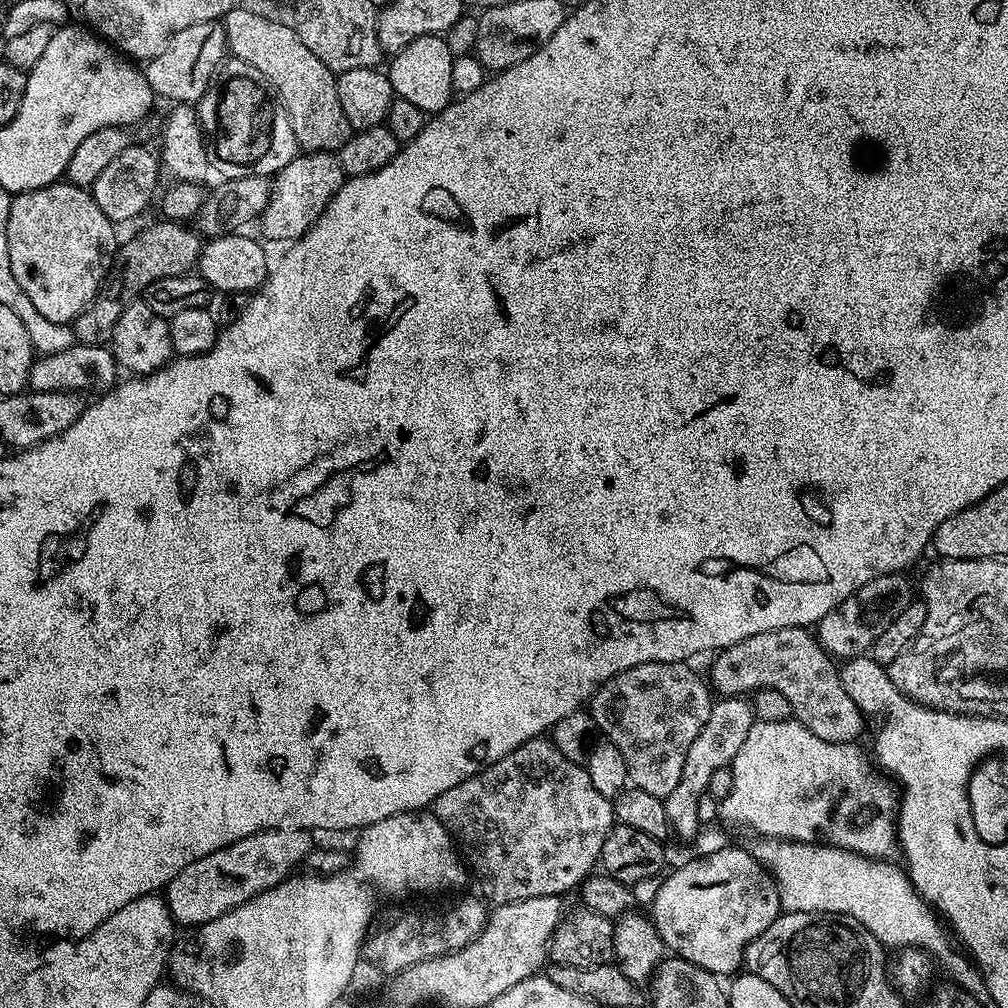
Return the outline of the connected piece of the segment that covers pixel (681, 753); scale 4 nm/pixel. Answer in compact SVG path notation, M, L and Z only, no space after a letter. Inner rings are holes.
M684 662L639 664L608 679L601 688L596 689L590 701L593 725L597 729L601 728L606 739L614 742L618 750L622 750L629 781L646 794L663 798L670 794L670 790L674 790L674 786L678 786L678 778L682 778L682 766L686 766L686 753L689 752L694 738L698 738L702 726L706 726L706 718L710 718L714 703L713 693L705 677L703 680L694 669L688 667L692 666Z

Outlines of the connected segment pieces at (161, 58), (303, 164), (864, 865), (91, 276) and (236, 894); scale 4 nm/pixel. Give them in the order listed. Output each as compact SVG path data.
M220 20L194 22L194 26L186 26L186 30L178 30L178 34L170 38L162 54L147 61L143 69L144 76L150 82L153 93L157 97L165 96L172 104L195 105L212 85L212 77L219 72L220 65L228 55L228 38Z
M336 152L297 154L271 181L272 193L263 215L258 220L259 226L264 227L265 234L272 240L299 240L308 233L310 226L314 226L314 222L318 222L345 179L346 173Z
M760 838L755 842L757 844L751 845L750 851L771 872L776 884L779 885L780 906L784 912L833 912L850 918L858 918L858 922L862 922L862 926L866 926L870 934L877 936L880 943L889 949L923 948L935 958L939 967L941 964L956 979L953 980L955 987L963 988L982 1006L992 1004L992 995L979 968L957 947L949 929L942 923L941 917L916 892L915 886L912 885L903 867L895 868L895 863L870 856L859 856L857 852L825 846L820 842L802 844L798 840L773 840L771 838Z
M57 182L12 196L8 215L10 266L14 270L14 278L18 278L18 286L22 286L42 318L50 318L50 322L55 324L71 325L93 298L100 295L106 277L114 268L118 251L116 228L114 221L102 214L91 191L78 184Z
M271 828L265 832L254 834L250 838L242 838L222 850L214 850L214 854L206 854L206 858L186 866L186 870L182 870L182 874L175 876L166 885L166 899L173 919L180 926L205 924L218 918L224 912L229 912L237 908L238 905L245 904L250 898L274 887L280 881L287 880L299 869L296 868L299 864L303 865L307 861L309 852L313 851L314 844L308 836L311 835L303 828Z

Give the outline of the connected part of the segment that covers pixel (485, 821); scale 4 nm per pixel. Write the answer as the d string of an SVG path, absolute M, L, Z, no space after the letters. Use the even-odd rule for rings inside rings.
M548 738L528 740L506 758L466 778L466 782L450 786L436 800L434 814L458 845L471 875L480 879L483 895L493 905L539 896L563 897L571 888L579 889L595 869L592 867L597 867L602 846L614 827L613 801L594 790L584 764L570 762Z

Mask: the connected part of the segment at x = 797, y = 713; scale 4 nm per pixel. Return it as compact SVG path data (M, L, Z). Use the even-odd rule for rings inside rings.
M779 628L778 630L770 630L769 632L759 632L754 634L750 638L742 638L742 642L734 642L729 648L721 648L715 653L716 661L712 664L712 680L710 676L710 684L719 695L724 698L740 698L749 692L749 694L755 694L760 691L761 688L773 688L778 690L778 694L782 694L786 698L786 702L790 702L792 707L792 715L800 723L804 724L814 734L818 734L818 738L822 738L826 742L834 742L835 744L851 744L859 741L860 735L864 732L864 719L866 719L865 713L854 702L854 698L850 698L850 694L846 694L846 686L842 686L840 681L840 668L837 661L833 659L829 653L824 651L823 644L815 635L811 636L811 631L808 628Z

